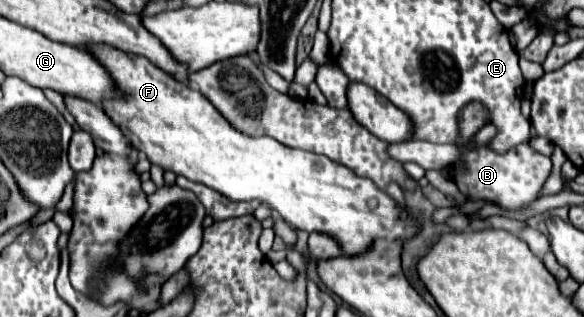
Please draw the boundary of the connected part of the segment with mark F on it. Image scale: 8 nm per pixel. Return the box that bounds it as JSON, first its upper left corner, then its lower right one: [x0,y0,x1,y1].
[87,45,417,255]

